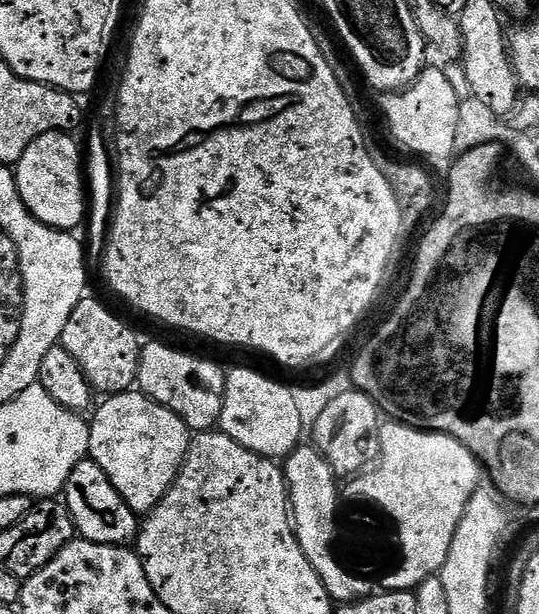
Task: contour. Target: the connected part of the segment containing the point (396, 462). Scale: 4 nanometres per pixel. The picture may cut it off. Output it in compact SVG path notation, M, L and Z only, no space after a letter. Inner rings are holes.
M395 423L390 429L385 429L381 425L378 460L371 471L361 472L353 480L357 481L353 483L352 489L358 496L365 497L365 502L380 501L381 507L389 509L390 515L396 517L398 531L404 533L406 564L396 576L383 575L385 590L414 591L428 577L439 574L443 564L446 563L454 533L458 530L459 521L466 511L467 504L477 489L481 488L480 473L482 477L482 466L474 454L445 433L414 429L410 425L399 423Z

